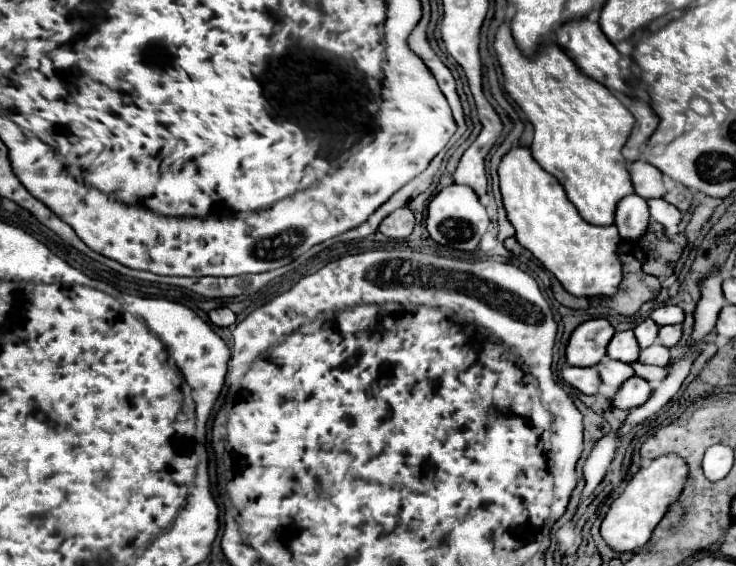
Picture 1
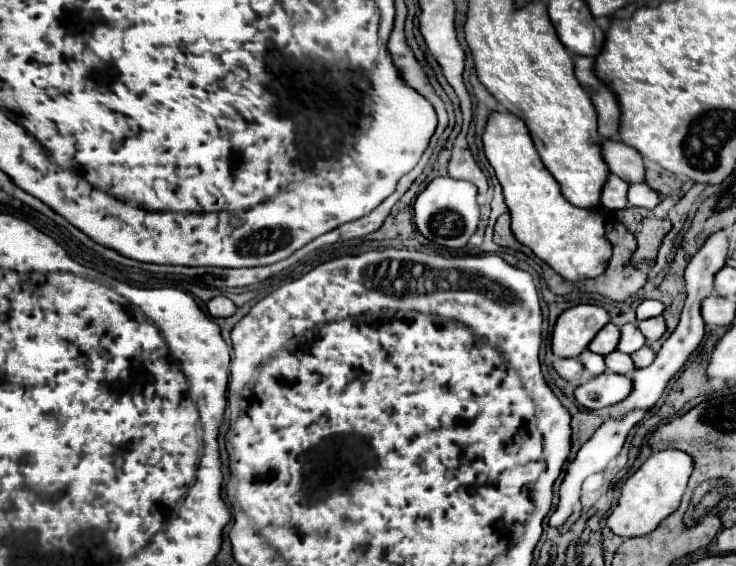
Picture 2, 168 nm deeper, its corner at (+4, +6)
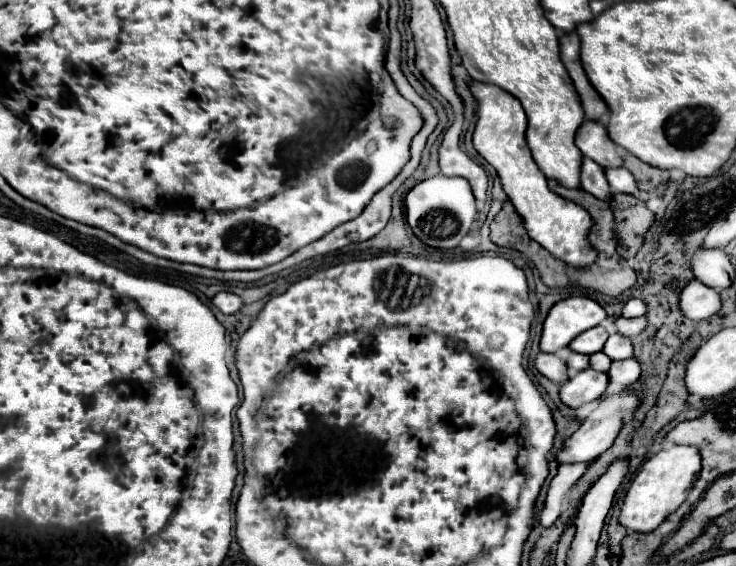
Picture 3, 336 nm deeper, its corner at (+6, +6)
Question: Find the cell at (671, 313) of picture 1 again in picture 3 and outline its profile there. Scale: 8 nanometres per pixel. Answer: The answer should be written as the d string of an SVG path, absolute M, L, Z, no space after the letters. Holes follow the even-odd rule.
M629 299L625 305L623 305L623 311L621 315L623 317L641 317L645 313L645 303L641 299Z

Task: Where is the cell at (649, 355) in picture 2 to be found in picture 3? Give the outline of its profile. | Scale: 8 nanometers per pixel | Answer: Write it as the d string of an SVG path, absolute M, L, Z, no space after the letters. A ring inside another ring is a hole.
M625 359L625 361L613 361L609 371L609 383L613 387L629 387L631 383L635 383L641 375L641 367L635 359Z

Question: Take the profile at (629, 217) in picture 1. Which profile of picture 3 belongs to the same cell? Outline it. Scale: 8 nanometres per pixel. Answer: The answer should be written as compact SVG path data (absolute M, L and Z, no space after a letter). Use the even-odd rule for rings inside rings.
M583 157L583 163L581 163L581 189L595 195L597 199L611 197L611 187L605 179L605 169L587 157Z

